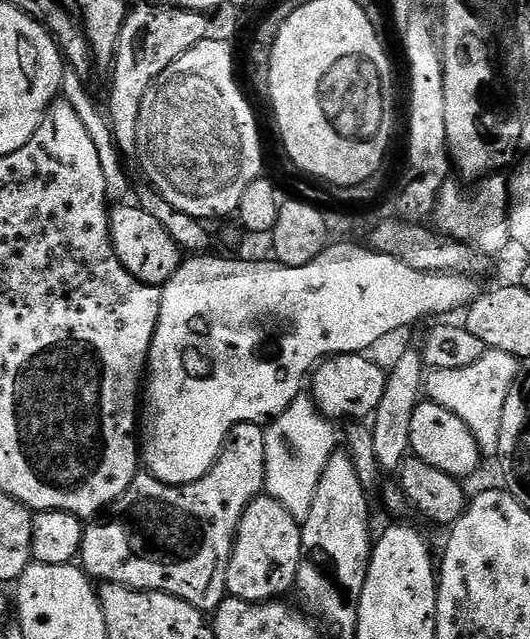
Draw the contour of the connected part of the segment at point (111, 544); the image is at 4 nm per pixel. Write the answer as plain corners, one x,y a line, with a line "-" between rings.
239,423
228,434
216,464
198,481
175,487
147,473
137,473
121,499
107,508
108,520
97,517
84,528
79,566
93,580
117,583
135,591
157,591
178,597
205,613
215,612
228,595
226,569
242,521
242,513
264,491
266,477
265,428
258,423

